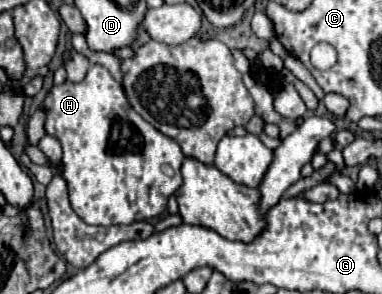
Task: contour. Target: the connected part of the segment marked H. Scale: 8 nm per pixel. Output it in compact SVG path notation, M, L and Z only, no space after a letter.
M93 65L79 83L65 81L63 85L53 85L43 99L41 109L45 111L45 133L59 139L63 147L61 175L67 181L71 207L87 225L129 225L135 221L149 221L165 213L167 199L183 183L181 165L185 155L175 139L163 135L133 111L123 87L105 67Z

